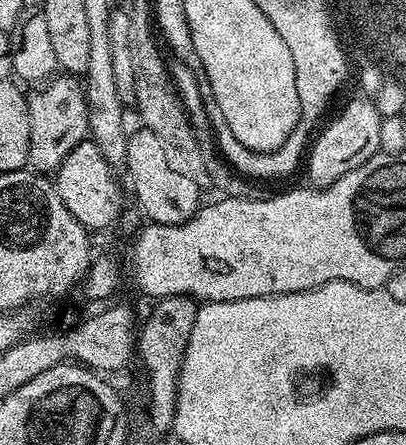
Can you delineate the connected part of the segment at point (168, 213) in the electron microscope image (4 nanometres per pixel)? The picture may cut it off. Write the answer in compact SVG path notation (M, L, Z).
M145 128L131 133L126 139L126 164L124 173L130 177L130 186L134 189L134 198L138 206L147 214L150 222L160 224L180 224L187 222L200 209L198 194L200 188L196 184L193 173L185 169L177 170L170 163L171 151L156 132Z

